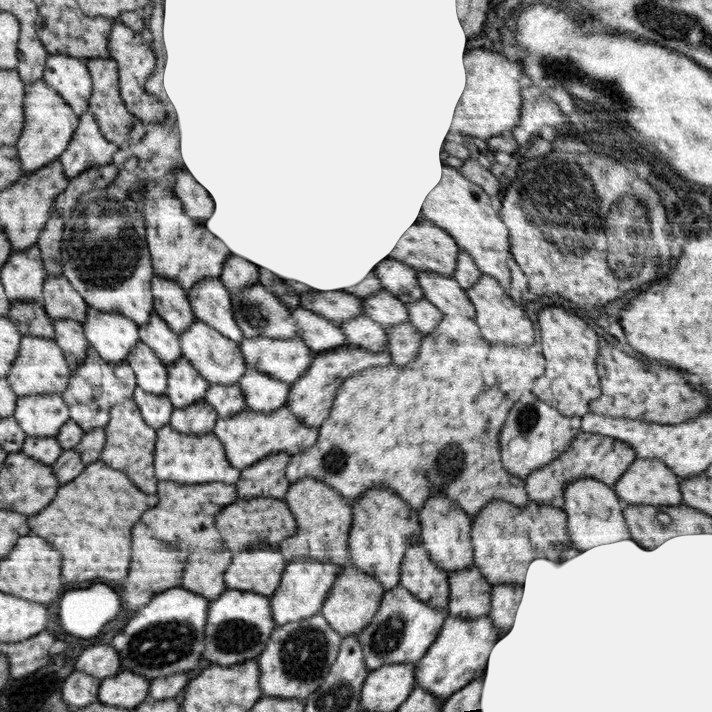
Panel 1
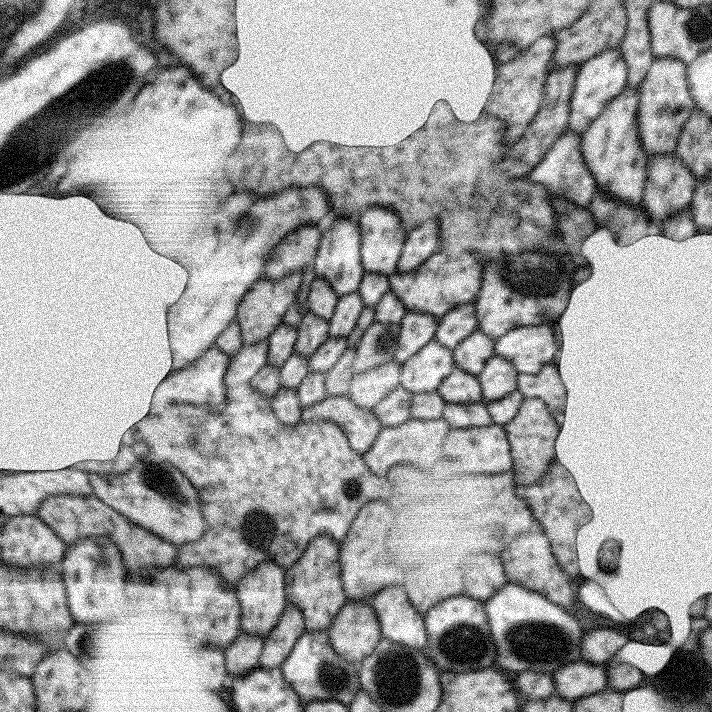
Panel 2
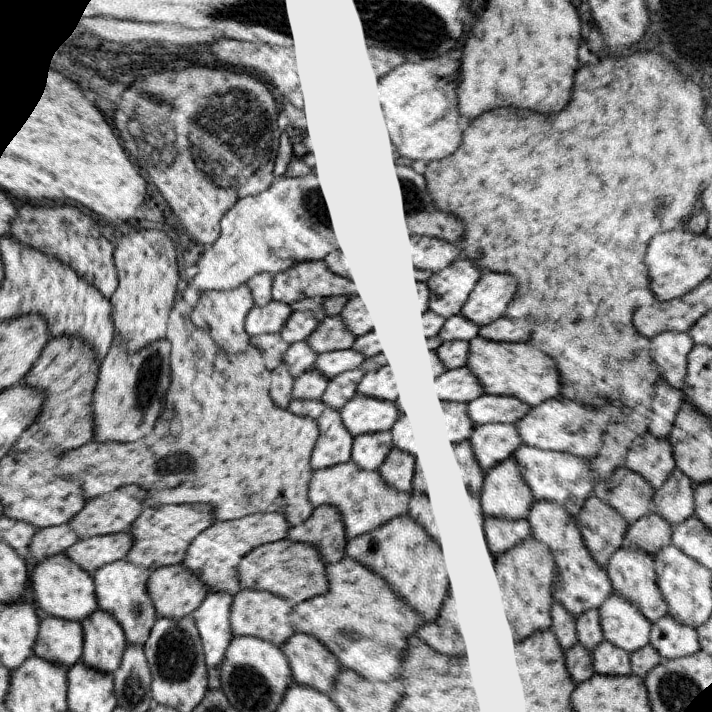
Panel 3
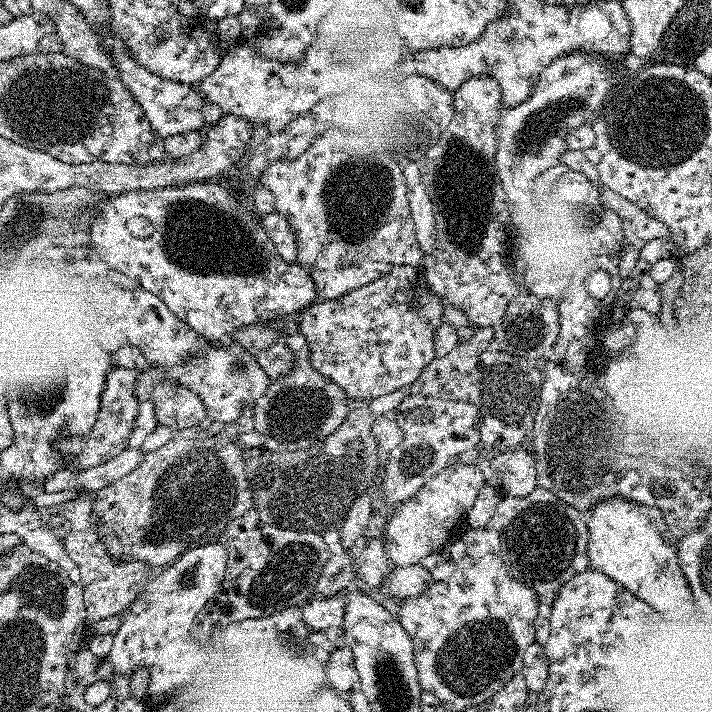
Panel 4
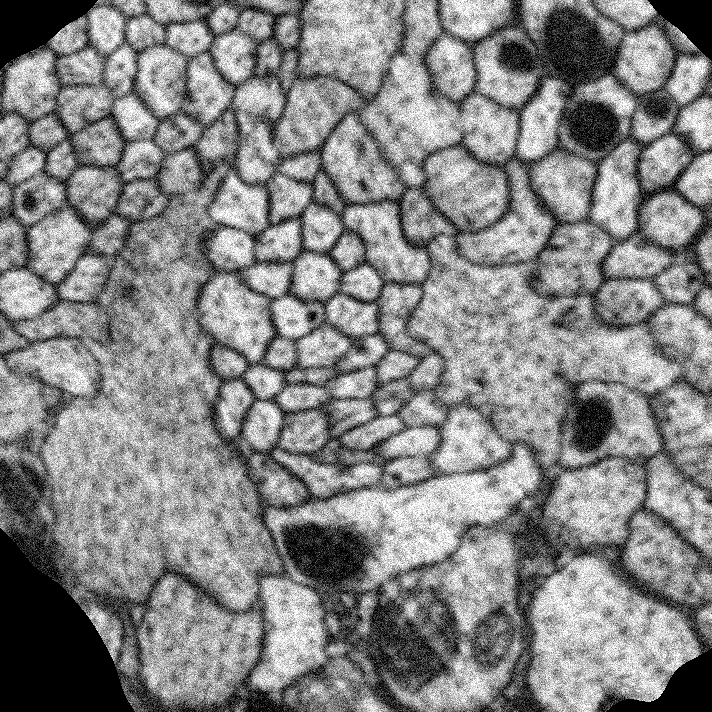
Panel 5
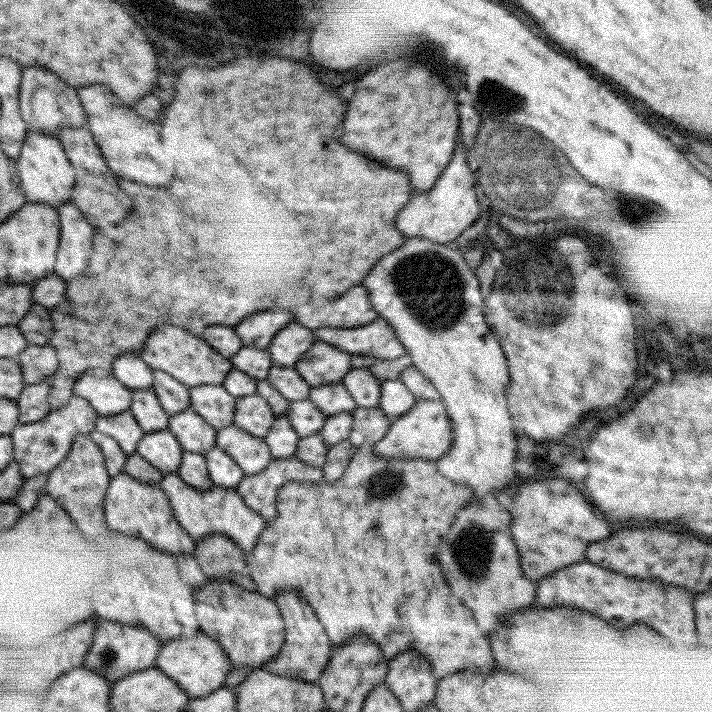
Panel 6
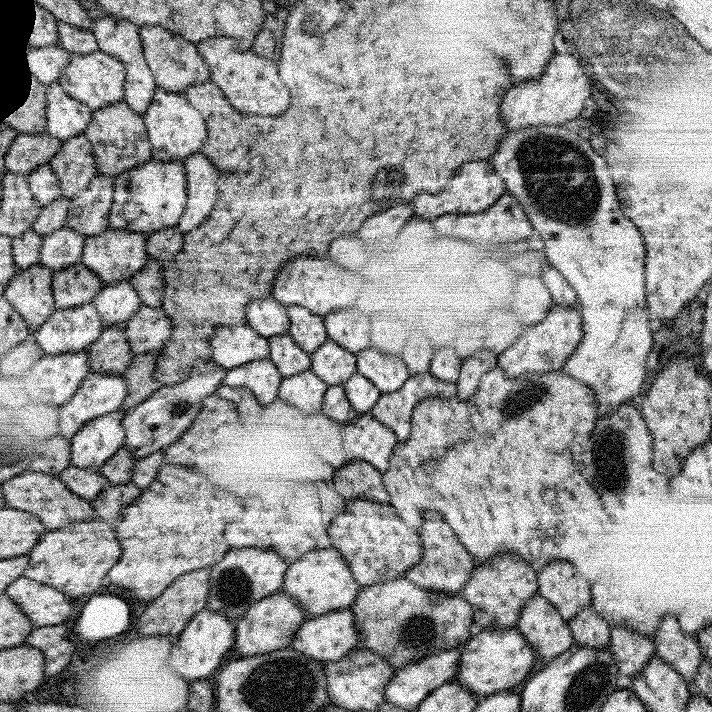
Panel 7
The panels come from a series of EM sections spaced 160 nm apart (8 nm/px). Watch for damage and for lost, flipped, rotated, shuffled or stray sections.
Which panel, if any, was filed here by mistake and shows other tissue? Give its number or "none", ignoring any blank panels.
4

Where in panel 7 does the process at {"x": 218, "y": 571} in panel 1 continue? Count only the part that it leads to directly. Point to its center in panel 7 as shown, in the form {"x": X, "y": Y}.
{"x": 247, "y": 577}

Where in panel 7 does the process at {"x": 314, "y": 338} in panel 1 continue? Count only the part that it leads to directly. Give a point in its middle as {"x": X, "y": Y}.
{"x": 418, "y": 351}

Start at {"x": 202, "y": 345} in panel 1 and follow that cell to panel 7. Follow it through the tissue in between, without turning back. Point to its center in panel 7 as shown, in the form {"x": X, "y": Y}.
{"x": 334, "y": 365}

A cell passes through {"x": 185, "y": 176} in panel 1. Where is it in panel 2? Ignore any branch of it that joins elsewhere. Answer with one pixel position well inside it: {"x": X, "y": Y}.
{"x": 419, "y": 244}

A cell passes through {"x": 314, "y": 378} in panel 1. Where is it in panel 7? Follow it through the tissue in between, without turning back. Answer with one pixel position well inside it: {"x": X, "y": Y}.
{"x": 397, "y": 411}

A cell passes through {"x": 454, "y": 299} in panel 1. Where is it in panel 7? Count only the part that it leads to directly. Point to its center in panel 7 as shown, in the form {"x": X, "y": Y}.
{"x": 531, "y": 301}

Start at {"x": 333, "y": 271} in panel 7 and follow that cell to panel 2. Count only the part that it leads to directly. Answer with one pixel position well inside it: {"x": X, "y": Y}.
{"x": 446, "y": 279}

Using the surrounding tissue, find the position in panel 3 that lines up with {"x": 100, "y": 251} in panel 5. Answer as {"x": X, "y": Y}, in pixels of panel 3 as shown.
{"x": 658, "y": 403}

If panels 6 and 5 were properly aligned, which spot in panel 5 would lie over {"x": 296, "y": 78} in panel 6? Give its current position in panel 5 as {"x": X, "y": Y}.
{"x": 99, "y": 548}

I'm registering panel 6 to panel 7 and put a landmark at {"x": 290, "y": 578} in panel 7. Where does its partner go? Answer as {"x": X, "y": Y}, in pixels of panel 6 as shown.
{"x": 157, "y": 666}

